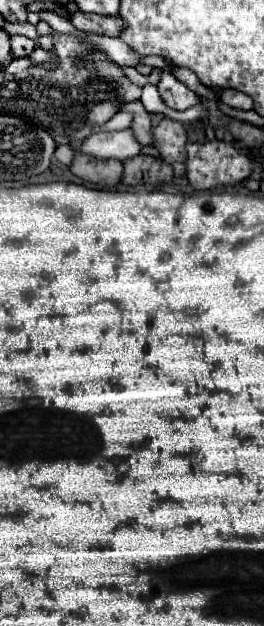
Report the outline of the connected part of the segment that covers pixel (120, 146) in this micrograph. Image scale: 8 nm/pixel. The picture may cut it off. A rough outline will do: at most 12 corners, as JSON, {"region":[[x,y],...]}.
{"region":[[133,129],[99,131],[79,151],[101,159],[141,153]]}

